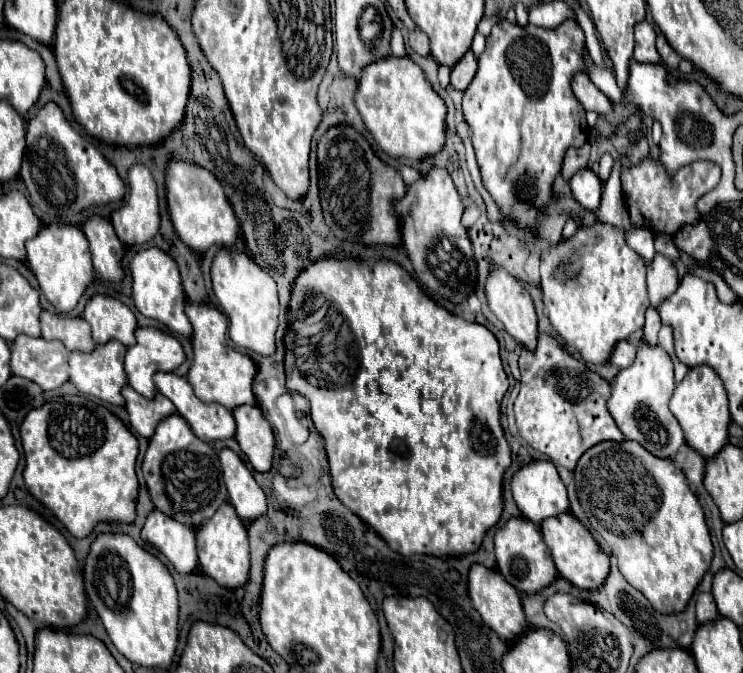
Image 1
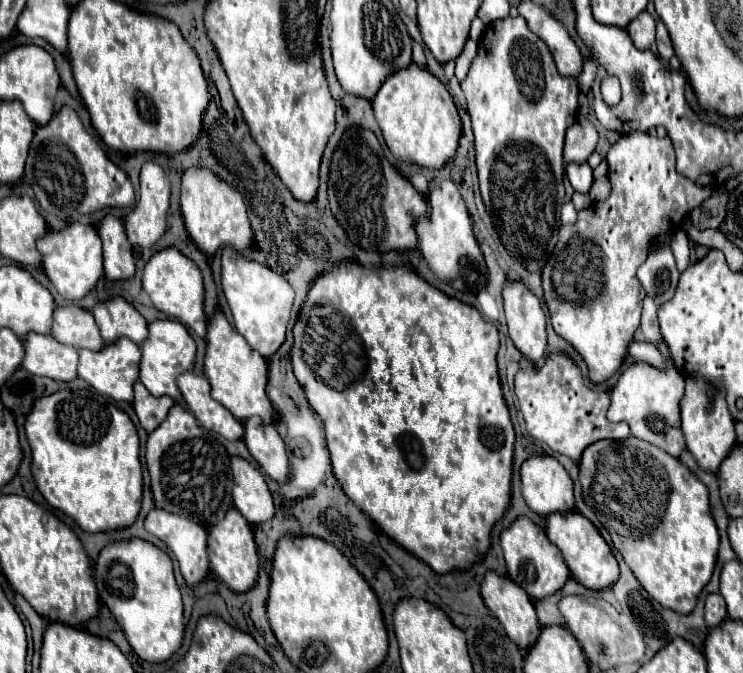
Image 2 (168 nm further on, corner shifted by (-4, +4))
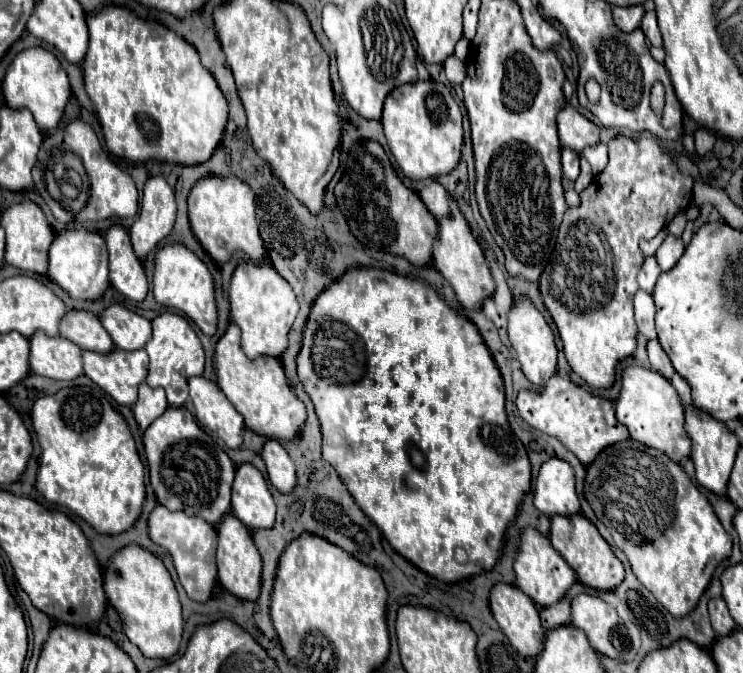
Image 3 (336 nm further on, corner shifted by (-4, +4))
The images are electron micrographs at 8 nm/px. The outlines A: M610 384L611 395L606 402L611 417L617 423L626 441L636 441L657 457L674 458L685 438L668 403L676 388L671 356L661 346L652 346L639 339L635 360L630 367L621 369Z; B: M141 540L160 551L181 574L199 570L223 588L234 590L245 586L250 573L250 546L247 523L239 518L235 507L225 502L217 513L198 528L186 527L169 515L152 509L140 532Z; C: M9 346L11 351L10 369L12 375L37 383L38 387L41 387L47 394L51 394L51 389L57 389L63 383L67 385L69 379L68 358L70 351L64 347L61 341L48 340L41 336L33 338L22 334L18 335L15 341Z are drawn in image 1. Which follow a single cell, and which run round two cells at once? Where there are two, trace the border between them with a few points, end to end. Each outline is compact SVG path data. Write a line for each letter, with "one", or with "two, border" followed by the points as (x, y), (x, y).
A: one
B: two, border (195, 529), (195, 549), (197, 553), (197, 567), (199, 569)
C: one

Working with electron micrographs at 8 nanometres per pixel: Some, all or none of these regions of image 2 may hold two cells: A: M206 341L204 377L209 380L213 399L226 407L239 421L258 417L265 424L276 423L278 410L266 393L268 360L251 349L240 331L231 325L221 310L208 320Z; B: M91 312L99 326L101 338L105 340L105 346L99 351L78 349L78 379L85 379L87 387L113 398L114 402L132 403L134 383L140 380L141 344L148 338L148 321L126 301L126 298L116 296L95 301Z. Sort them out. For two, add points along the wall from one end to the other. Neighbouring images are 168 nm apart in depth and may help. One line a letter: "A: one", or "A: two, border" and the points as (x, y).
A: one
B: two, border (105, 344), (125, 336), (140, 346)

